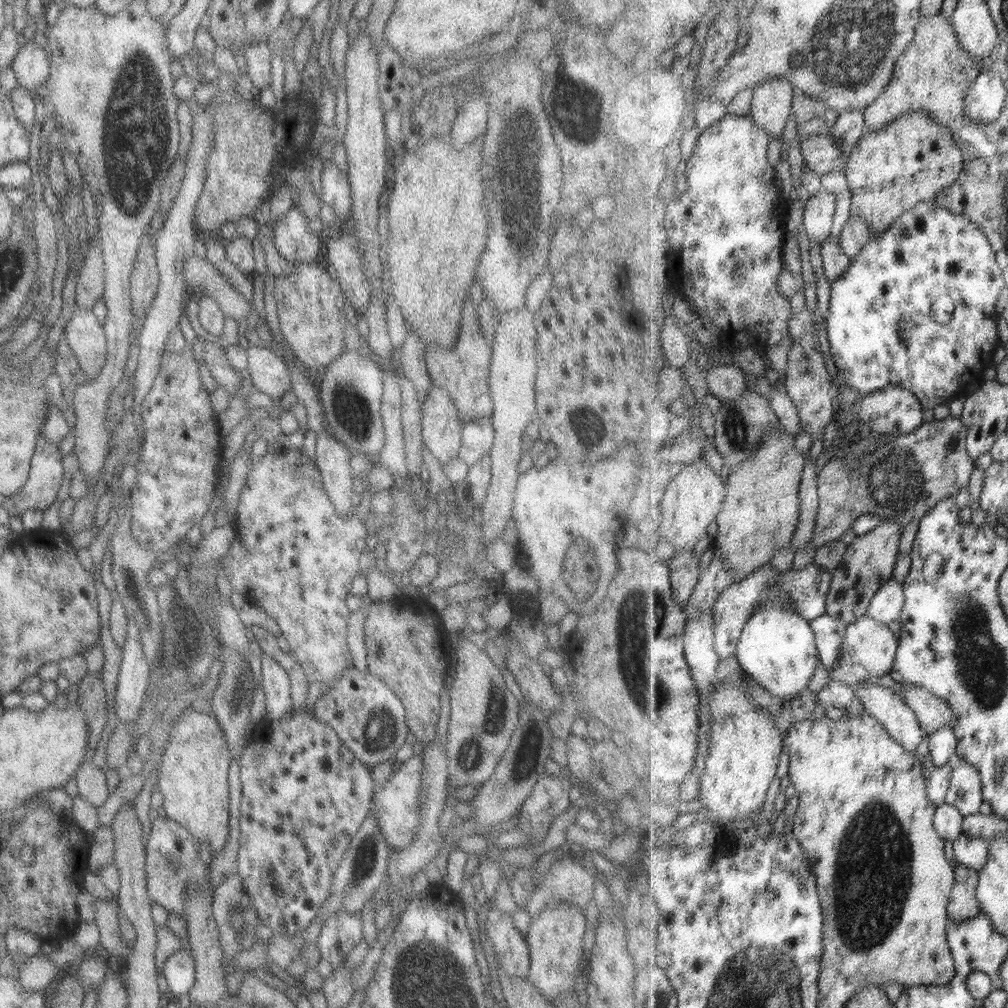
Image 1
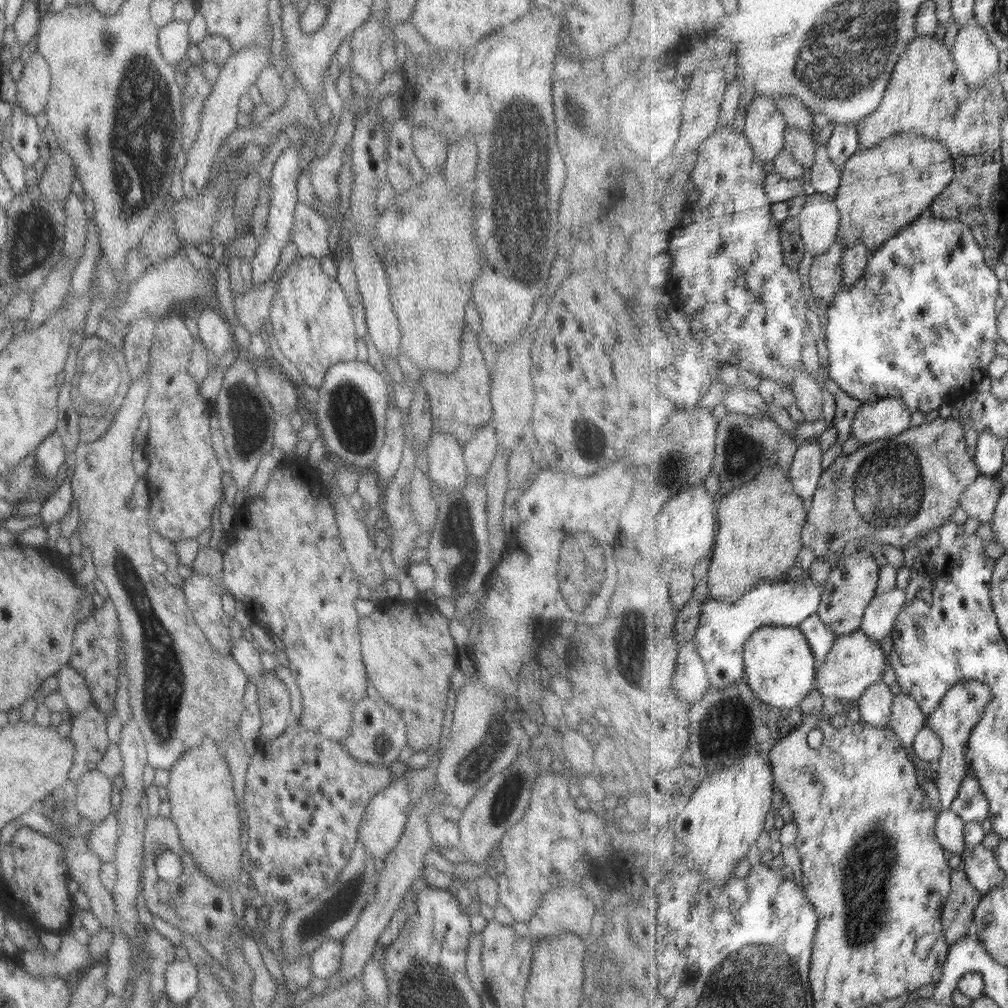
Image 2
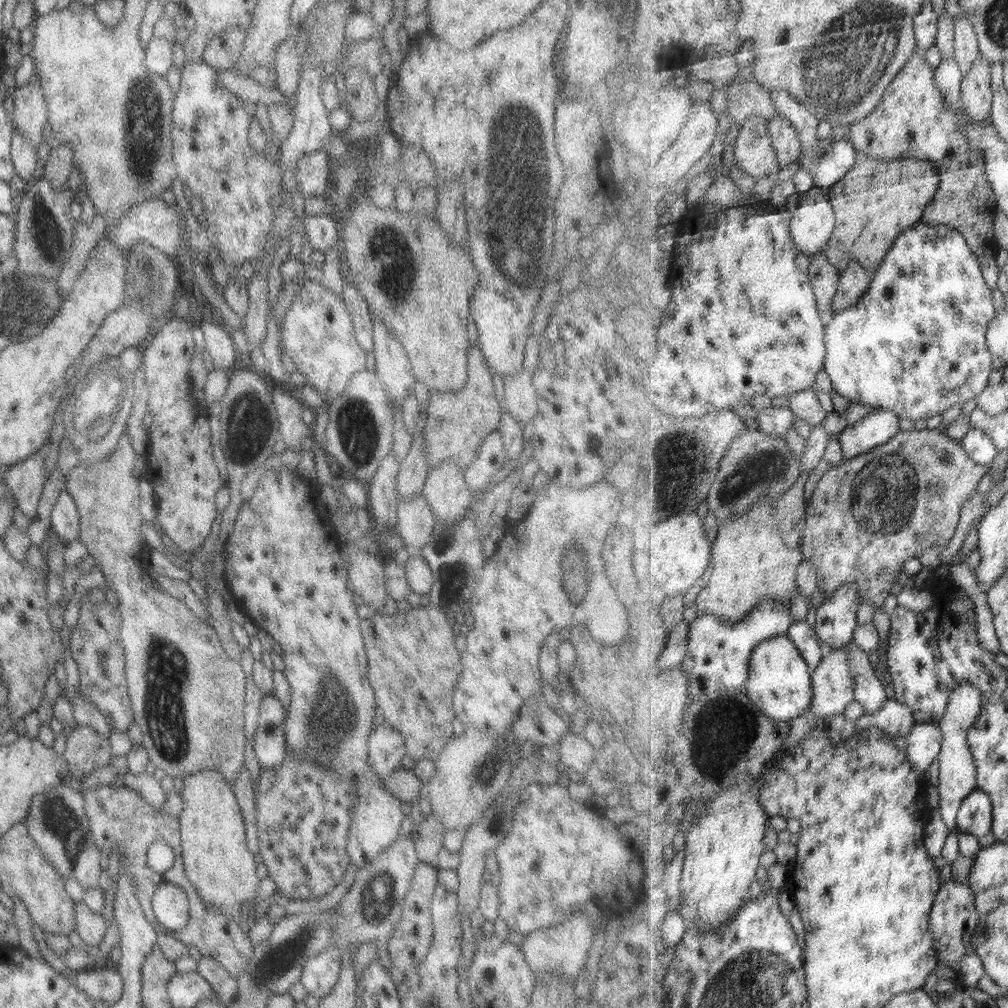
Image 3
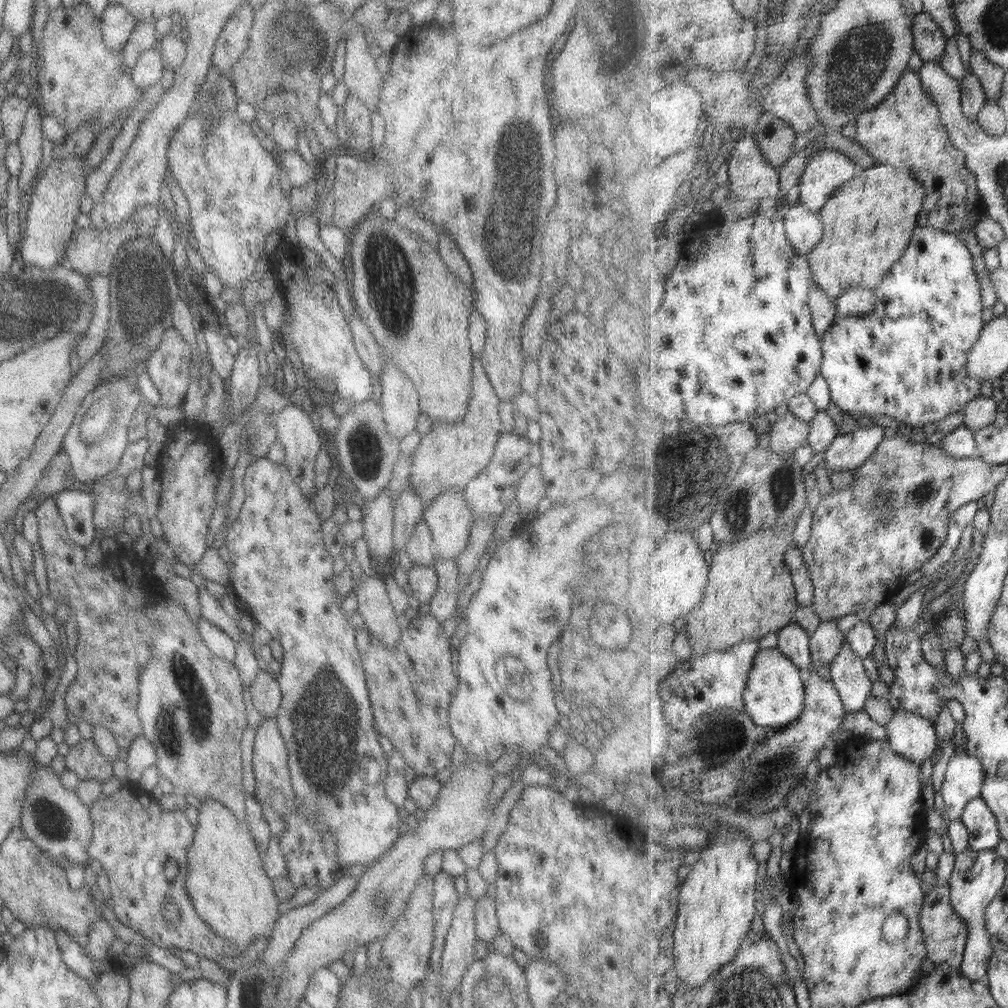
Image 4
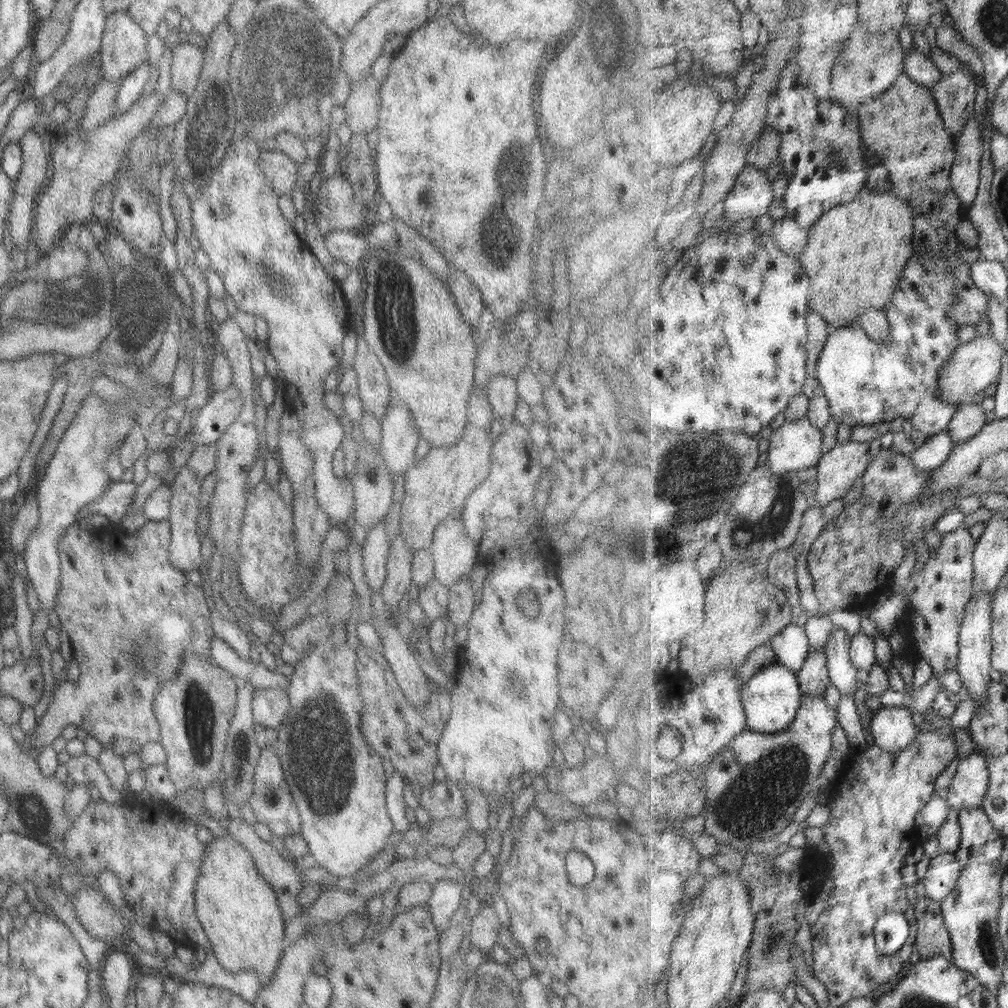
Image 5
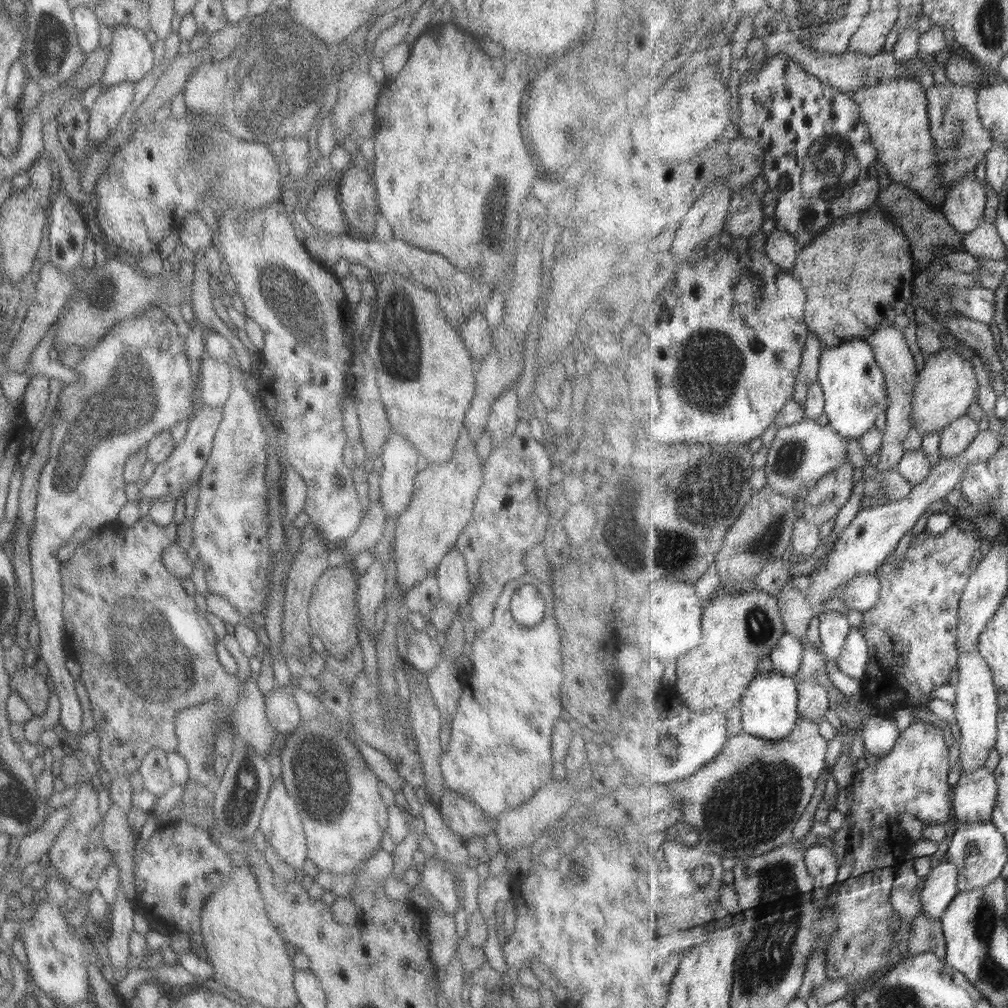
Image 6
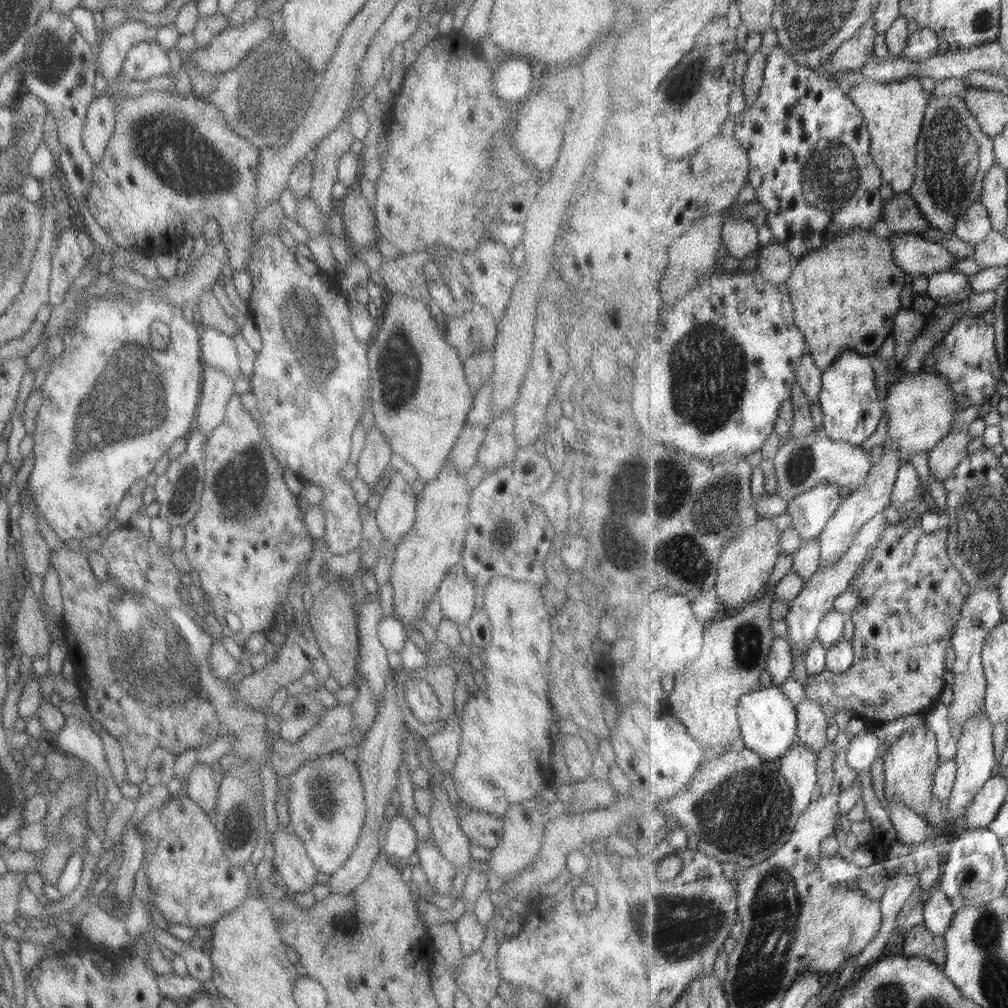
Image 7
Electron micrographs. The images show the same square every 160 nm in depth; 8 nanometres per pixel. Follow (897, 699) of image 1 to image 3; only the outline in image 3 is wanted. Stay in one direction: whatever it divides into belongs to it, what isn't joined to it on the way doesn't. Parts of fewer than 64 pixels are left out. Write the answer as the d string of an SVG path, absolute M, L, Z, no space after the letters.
M854 641L848 644L848 650L850 650L850 674L854 674L855 701L863 706L865 714L875 714L892 697L891 692L875 674L873 666L869 663L867 651Z

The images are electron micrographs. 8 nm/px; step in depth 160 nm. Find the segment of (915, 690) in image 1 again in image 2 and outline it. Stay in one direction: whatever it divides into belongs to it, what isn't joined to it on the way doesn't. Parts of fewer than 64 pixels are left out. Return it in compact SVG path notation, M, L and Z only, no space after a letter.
M973 679L959 681L949 689L939 708L926 717L926 726L932 728L942 738L943 743L943 754L939 760L935 781L935 788L939 792L940 807L943 810L952 808L962 782L968 775L970 767L967 766L966 749L970 742L971 732L979 724L985 708L992 698L992 688L984 682Z

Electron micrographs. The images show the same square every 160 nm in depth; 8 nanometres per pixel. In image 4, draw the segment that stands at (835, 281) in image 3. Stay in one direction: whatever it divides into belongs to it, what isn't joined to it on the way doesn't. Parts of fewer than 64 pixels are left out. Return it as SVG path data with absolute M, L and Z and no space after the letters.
M814 282L813 288L810 289L810 306L811 314L814 316L815 331L819 334L819 339L823 339L829 328L835 323L835 318L839 312L836 307L836 301L832 300L824 288L821 288Z

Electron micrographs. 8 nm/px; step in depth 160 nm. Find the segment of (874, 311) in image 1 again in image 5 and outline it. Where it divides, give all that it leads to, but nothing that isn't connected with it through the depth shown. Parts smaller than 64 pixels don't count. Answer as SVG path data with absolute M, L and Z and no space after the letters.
M926 252L910 258L901 278L894 297L885 308L891 326L891 337L887 341L875 341L861 324L849 324L841 329L833 330L825 349L819 358L816 376L824 389L830 404L832 418L836 422L843 422L851 428L857 425L874 425L879 422L889 422L894 418L911 420L912 426L923 431L930 438L939 434L950 425L957 405L949 405L939 397L939 373L949 366L951 356L959 350L961 342L957 338L959 323L951 322L948 314L956 301L954 290L954 267L950 266L949 258L942 252Z

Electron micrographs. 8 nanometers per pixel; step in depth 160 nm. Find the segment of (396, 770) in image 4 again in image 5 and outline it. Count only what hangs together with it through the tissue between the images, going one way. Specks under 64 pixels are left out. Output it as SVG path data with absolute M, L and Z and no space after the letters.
M395 771L391 773L384 784L384 806L387 817L391 820L393 831L405 832L410 826L404 812L405 806L402 798L404 784L405 780Z

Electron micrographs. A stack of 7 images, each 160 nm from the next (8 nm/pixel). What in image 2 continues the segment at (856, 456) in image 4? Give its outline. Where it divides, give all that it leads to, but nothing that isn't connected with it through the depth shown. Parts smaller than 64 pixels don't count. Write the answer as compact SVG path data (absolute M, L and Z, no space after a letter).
M885 398L865 403L857 412L850 436L861 445L898 437L912 427L911 413L903 399Z

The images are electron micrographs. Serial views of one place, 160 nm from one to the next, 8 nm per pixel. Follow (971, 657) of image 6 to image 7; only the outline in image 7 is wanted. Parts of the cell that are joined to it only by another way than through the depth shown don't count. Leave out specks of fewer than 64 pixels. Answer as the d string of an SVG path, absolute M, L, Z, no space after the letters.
M985 706L984 708L980 708L970 720L966 720L963 728L958 730L957 736L959 738L958 753L955 759L958 762L958 773L952 793L948 799L949 802L947 802L949 804L947 806L947 818L945 818L945 824L943 826L939 826L939 828L933 827L935 836L925 843L935 847L935 851L941 854L943 862L947 858L948 848L953 845L953 842L957 841L959 836L966 832L963 826L959 826L959 819L962 818L969 804L973 803L973 800L975 800L977 794L987 784L987 781L993 777L991 770L997 764L995 746L993 746L993 725Z

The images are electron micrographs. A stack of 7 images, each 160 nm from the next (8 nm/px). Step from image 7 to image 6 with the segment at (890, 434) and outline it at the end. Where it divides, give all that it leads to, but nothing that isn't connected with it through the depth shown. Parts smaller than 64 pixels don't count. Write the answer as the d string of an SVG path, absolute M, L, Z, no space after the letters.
M941 349L925 359L924 369L918 374L918 382L912 401L912 424L921 436L943 430L954 420L967 414L979 394L979 382L975 368L969 360L957 352Z

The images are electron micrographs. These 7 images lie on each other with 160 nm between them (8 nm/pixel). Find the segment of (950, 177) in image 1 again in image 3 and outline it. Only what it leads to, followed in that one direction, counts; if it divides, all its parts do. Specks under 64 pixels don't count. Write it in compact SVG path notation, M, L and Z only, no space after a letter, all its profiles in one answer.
M868 158L863 163L856 163L841 181L828 190L837 220L822 252L841 274L853 260L858 260L863 268L874 274L897 238L922 220L939 184L938 170L930 160L900 158L881 161Z

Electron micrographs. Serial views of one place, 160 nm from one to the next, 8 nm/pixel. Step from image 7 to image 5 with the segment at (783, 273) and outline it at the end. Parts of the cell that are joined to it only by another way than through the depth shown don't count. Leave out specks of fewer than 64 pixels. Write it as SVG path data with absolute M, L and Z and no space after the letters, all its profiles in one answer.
M787 216L775 222L771 234L774 242L791 258L801 256L809 240L808 229L803 228L796 218Z

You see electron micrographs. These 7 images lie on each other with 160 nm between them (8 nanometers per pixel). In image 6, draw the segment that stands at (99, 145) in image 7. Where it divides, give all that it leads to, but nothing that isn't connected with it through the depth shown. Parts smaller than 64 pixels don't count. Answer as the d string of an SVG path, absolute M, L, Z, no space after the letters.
M119 82L105 87L94 98L88 113L88 140L104 140L113 133L119 118L133 98L133 82Z

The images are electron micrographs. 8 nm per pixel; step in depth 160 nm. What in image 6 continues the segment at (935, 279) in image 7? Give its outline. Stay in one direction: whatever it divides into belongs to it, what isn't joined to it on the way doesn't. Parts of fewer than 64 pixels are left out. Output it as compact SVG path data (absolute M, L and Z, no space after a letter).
M952 285L945 293L952 298L958 312L962 312L965 317L989 325L995 322L995 290L987 290L982 285L965 287Z

